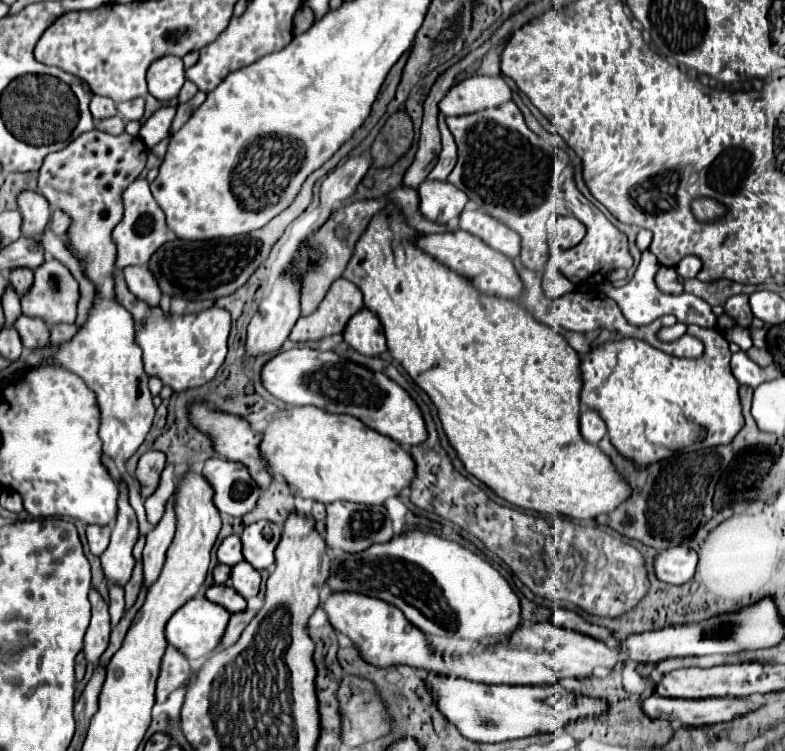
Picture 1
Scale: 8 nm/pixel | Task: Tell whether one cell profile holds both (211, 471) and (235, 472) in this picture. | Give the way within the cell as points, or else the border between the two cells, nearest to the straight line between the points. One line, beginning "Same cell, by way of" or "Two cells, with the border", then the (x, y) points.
Same cell, by way of (222, 475)

